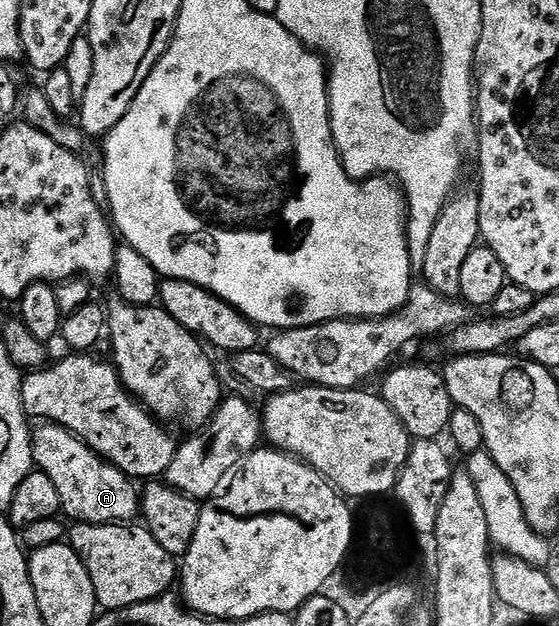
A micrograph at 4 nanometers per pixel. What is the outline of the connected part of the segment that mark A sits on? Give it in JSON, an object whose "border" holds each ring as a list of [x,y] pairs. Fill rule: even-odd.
{"border":[[[45,423],[44,425],[32,432],[31,438],[33,440],[33,462],[36,470],[41,471],[47,477],[51,477],[51,482],[55,484],[55,490],[59,493],[59,501],[61,502],[61,510],[67,516],[70,515],[70,520],[78,523],[124,523],[126,525],[132,524],[134,520],[138,518],[141,501],[139,498],[139,487],[134,480],[130,479],[128,475],[124,475],[118,467],[112,467],[105,459],[99,458],[91,448],[86,445],[82,439],[78,439],[77,436],[71,434],[66,427],[59,427],[56,423]]]}

